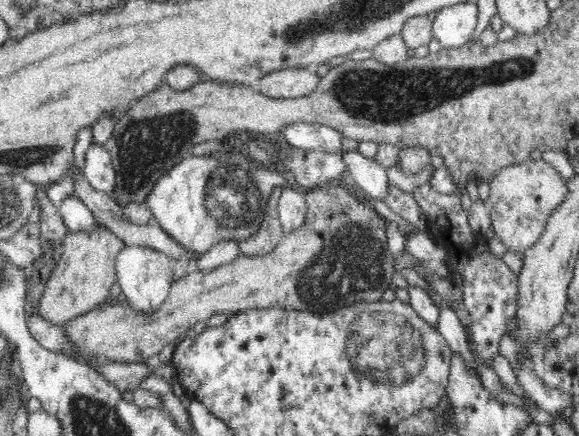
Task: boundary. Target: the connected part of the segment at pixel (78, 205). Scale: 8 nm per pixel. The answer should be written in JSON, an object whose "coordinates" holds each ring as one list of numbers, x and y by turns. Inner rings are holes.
{"coordinates":[[75,195,63,199,59,211,70,232,91,234,98,229,99,223,92,211]]}

